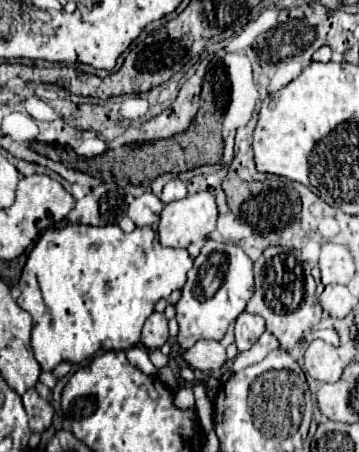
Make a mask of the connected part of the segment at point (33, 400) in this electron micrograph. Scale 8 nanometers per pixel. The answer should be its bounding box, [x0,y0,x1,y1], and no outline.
[23,389,53,433]

